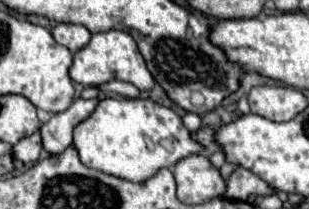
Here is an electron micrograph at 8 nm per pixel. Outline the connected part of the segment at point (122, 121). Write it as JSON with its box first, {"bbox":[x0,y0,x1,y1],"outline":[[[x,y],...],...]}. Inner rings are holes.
{"bbox":[73,96,201,182],"outline":[[[109,96],[99,100],[93,114],[75,126],[73,146],[85,166],[129,182],[143,182],[161,168],[169,168],[181,158],[201,152],[201,146],[191,140],[191,132],[171,108],[153,100]]]}

